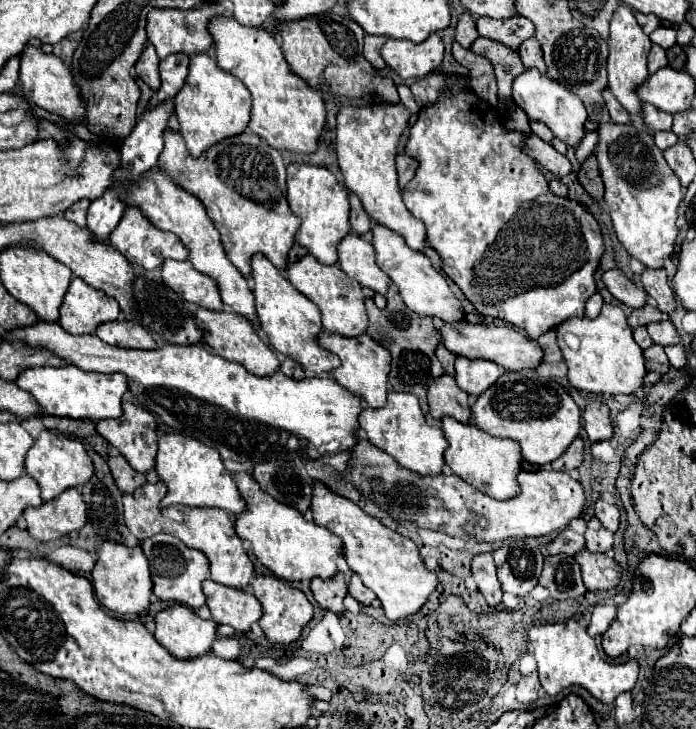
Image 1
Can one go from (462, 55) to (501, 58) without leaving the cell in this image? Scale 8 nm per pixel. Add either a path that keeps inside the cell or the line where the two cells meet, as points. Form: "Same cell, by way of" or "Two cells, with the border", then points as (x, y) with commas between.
Two cells, with the border (470, 49), (472, 52), (484, 56), (484, 58), (487, 58), (492, 63), (495, 79), (497, 82), (498, 105), (496, 108)

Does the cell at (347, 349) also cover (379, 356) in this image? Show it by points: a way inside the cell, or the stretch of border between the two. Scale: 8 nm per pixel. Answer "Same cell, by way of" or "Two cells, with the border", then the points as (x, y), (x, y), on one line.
Same cell, by way of (378, 370)

